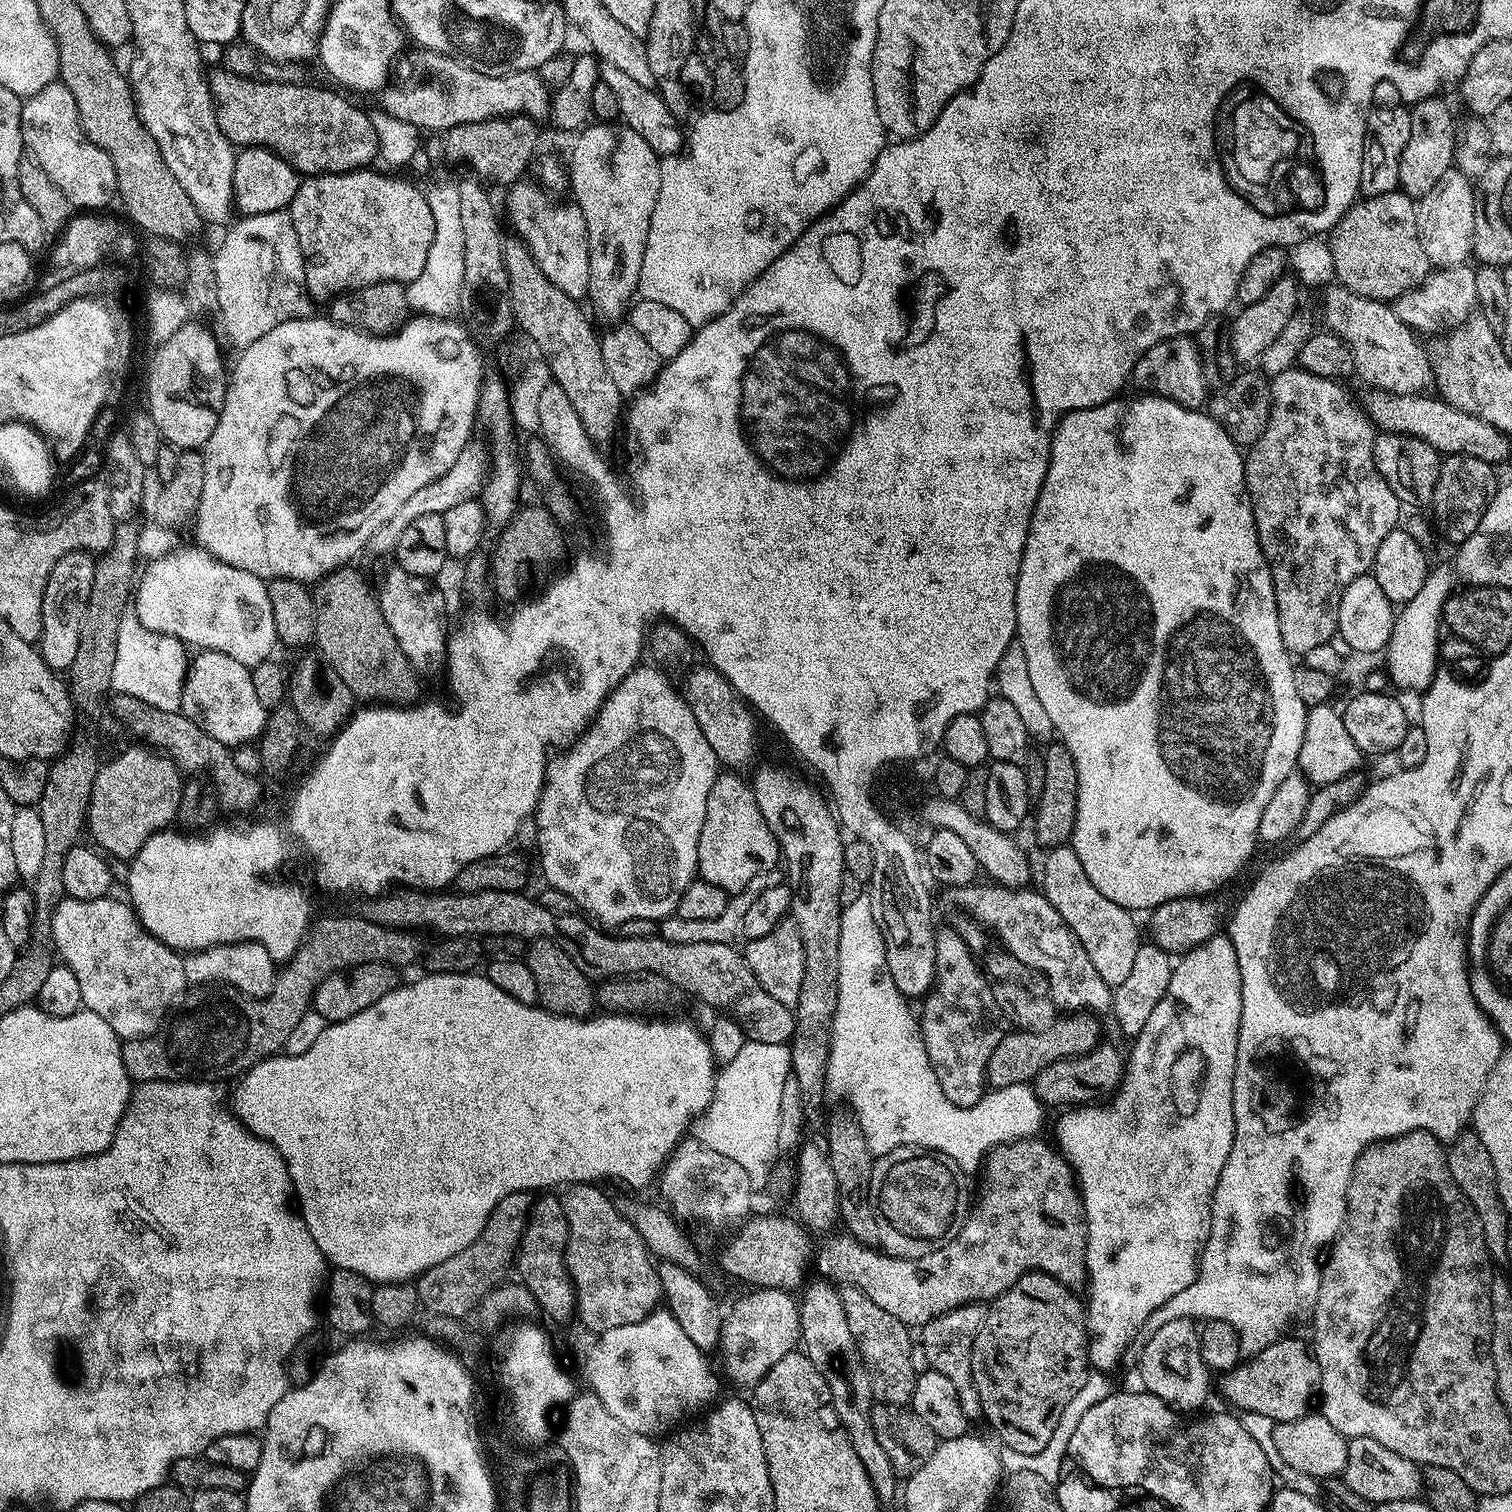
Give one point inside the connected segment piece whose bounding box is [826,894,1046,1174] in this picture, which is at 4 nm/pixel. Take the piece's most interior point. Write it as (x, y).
(878, 1062)

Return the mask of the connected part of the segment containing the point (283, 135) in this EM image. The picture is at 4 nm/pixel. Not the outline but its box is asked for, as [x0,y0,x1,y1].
[207,70,380,177]

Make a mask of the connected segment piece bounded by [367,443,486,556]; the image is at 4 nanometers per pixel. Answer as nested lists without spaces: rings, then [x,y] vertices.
[[[470,444],[462,450],[462,454],[454,462],[454,466],[450,466],[450,470],[446,474],[442,474],[434,482],[430,482],[430,486],[422,486],[422,490],[414,490],[414,494],[390,517],[386,522],[382,522],[382,526],[378,526],[378,530],[374,530],[374,534],[368,539],[367,551],[377,552],[378,555],[384,556],[395,553],[398,546],[398,538],[402,538],[402,533],[406,531],[406,526],[410,526],[410,522],[414,522],[414,518],[422,518],[422,514],[434,514],[439,512],[443,514],[446,510],[450,510],[450,506],[455,506],[458,502],[466,502],[473,499],[483,489],[486,479],[486,464],[484,468],[484,448],[480,444]]]

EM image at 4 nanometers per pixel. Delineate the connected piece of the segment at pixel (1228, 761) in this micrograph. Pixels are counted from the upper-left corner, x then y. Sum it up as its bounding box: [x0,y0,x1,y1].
[1016,394,1308,910]

